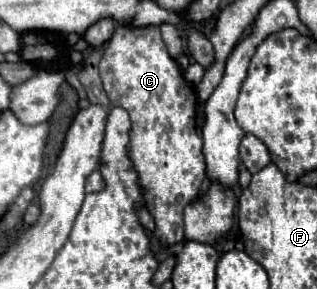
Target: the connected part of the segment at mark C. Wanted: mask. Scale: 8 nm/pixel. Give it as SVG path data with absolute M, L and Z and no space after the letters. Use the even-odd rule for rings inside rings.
M117 26L113 38L107 42L103 50L103 58L99 62L99 74L111 104L125 108L131 116L129 154L139 174L139 182L147 192L145 200L147 200L147 210L155 218L155 236L169 246L183 242L183 210L191 200L197 198L199 188L205 180L205 162L201 154L203 142L195 130L195 108L197 108L195 88L185 80L183 68L177 64L177 60L169 56L157 26L149 28Z

